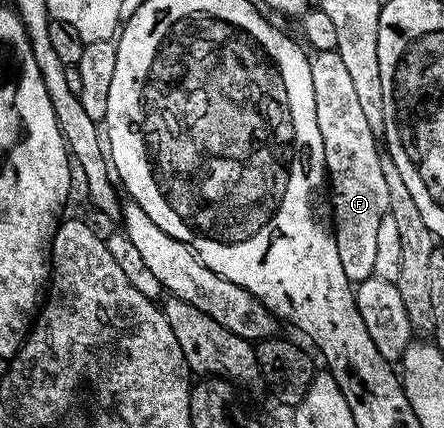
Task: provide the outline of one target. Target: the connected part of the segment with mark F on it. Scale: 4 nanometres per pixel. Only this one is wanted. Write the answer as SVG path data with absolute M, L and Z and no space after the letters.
M336 51L314 52L309 66L311 67L311 87L315 87L315 119L323 135L325 171L327 185L331 190L335 243L339 247L339 259L343 263L343 271L347 274L347 279L351 283L360 283L373 276L379 223L383 223L383 219L389 212L388 189L380 167L382 150L379 148L379 139L374 136L371 126L367 123L367 115L363 115L363 110L359 108L355 86L351 84L351 74L343 64L343 59L339 59Z

